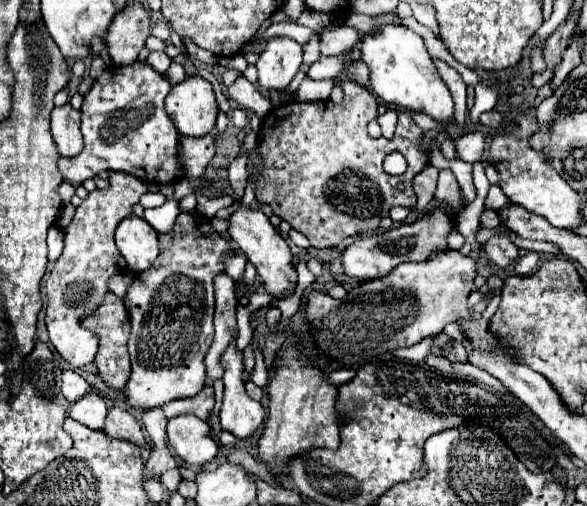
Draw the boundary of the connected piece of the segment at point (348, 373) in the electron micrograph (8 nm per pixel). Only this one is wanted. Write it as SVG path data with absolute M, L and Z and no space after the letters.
M341 367L332 371L328 375L328 381L334 385L341 385L349 382L356 375L356 371L351 368Z

